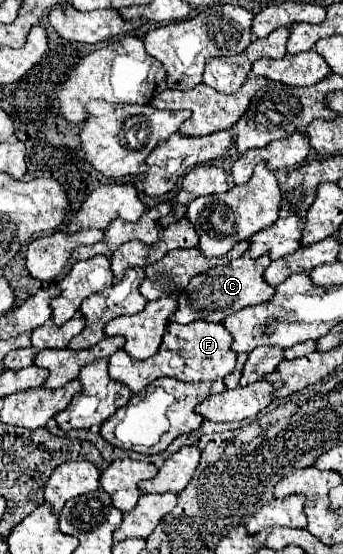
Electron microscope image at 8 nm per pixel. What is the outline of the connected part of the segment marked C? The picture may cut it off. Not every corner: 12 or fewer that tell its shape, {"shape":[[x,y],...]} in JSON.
{"shape":[[242,255],[200,273],[170,321],[222,323],[270,301],[270,255]]}

